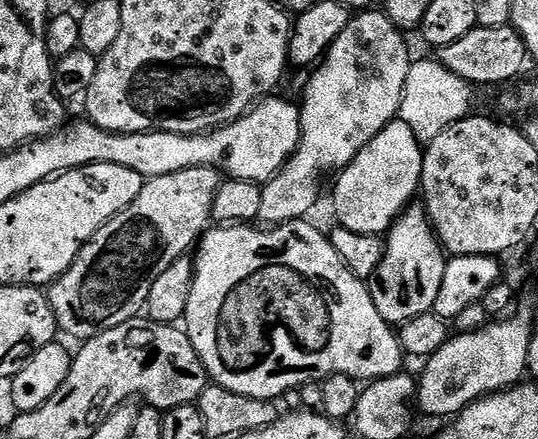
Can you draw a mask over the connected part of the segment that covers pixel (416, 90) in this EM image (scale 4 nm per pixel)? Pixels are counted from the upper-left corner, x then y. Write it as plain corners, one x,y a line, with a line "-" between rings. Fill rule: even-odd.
416,59
408,70
408,77
405,78
398,119
404,120
410,126
420,142
432,140
453,122
472,115
471,92
473,92
472,85
457,78
457,74
453,74
453,70
440,64
438,59

